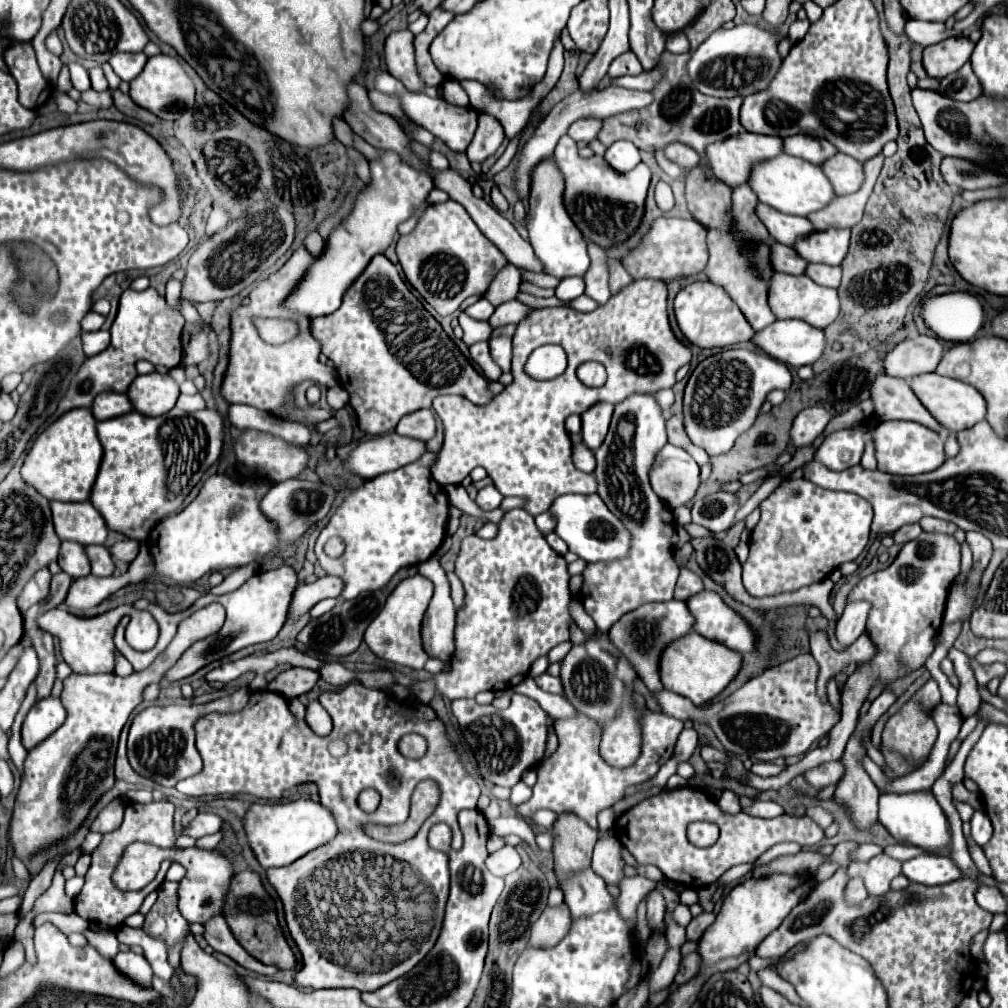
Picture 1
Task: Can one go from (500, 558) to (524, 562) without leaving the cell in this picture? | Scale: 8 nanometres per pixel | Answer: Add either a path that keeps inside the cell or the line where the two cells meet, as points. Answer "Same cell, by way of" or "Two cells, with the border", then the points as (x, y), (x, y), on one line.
Same cell, by way of (516, 552)

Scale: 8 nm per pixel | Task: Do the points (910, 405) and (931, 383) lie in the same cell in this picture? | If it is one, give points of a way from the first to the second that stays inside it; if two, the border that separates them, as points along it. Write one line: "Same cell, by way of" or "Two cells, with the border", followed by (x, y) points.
Two cells, with the border (909, 381), (918, 400), (922, 402), (928, 409), (928, 412), (931, 412), (932, 416), (944, 428), (947, 428), (948, 432)

